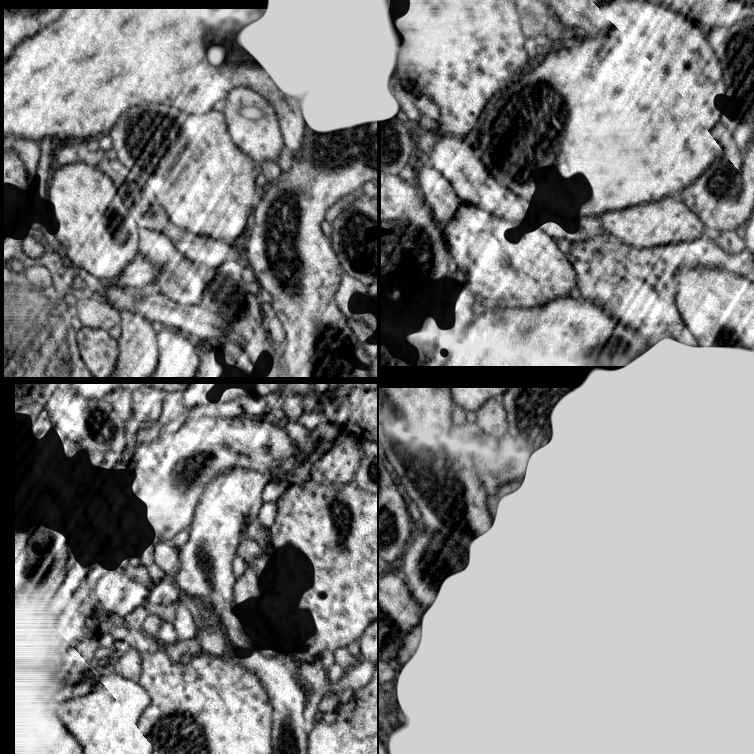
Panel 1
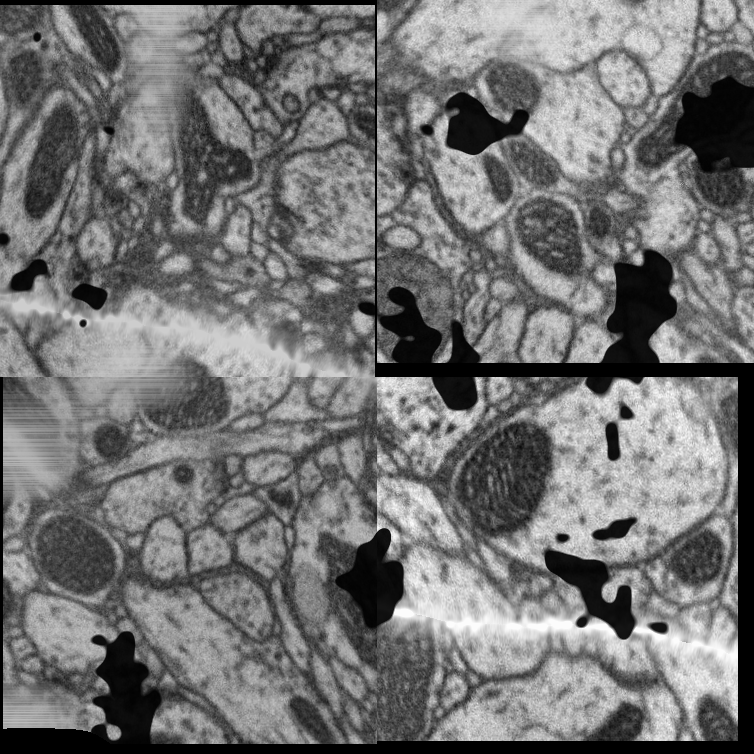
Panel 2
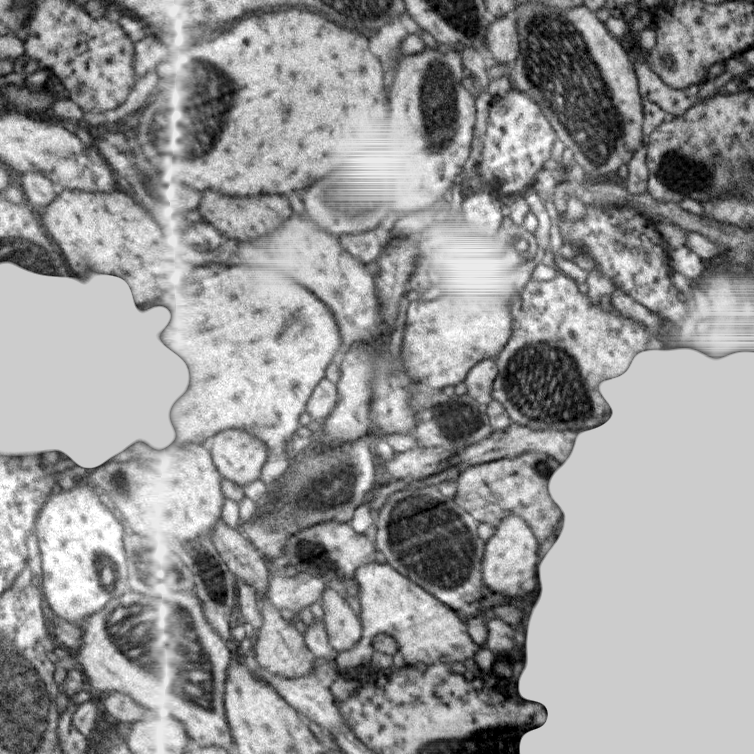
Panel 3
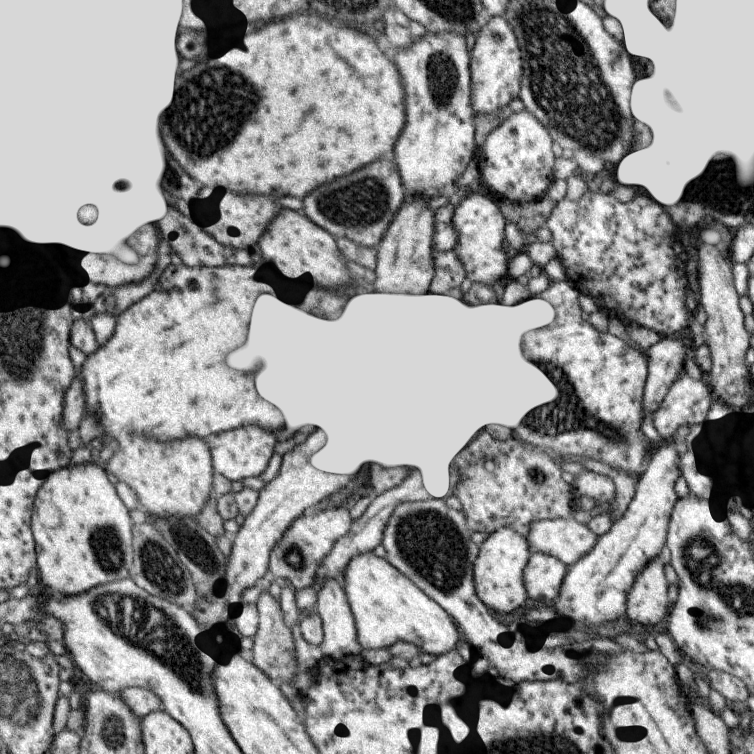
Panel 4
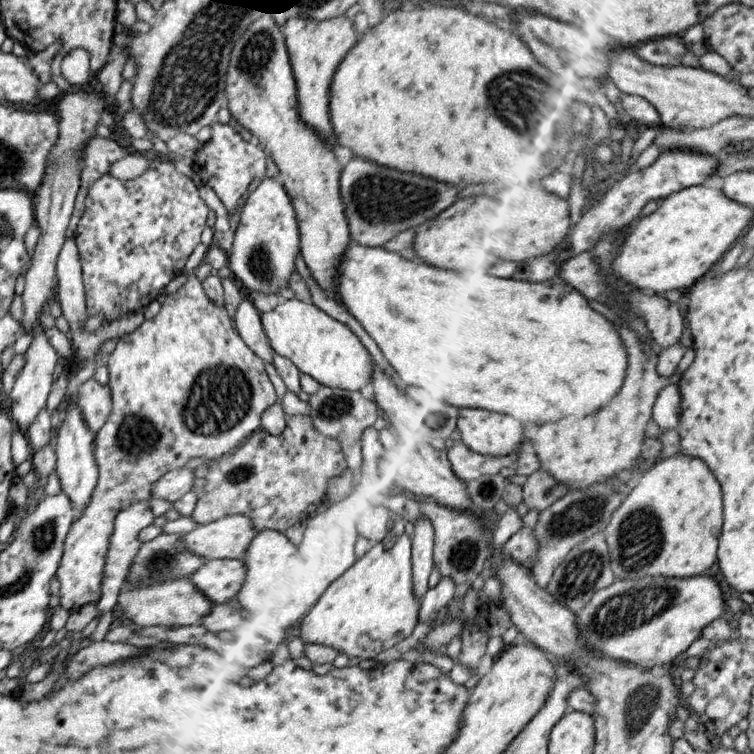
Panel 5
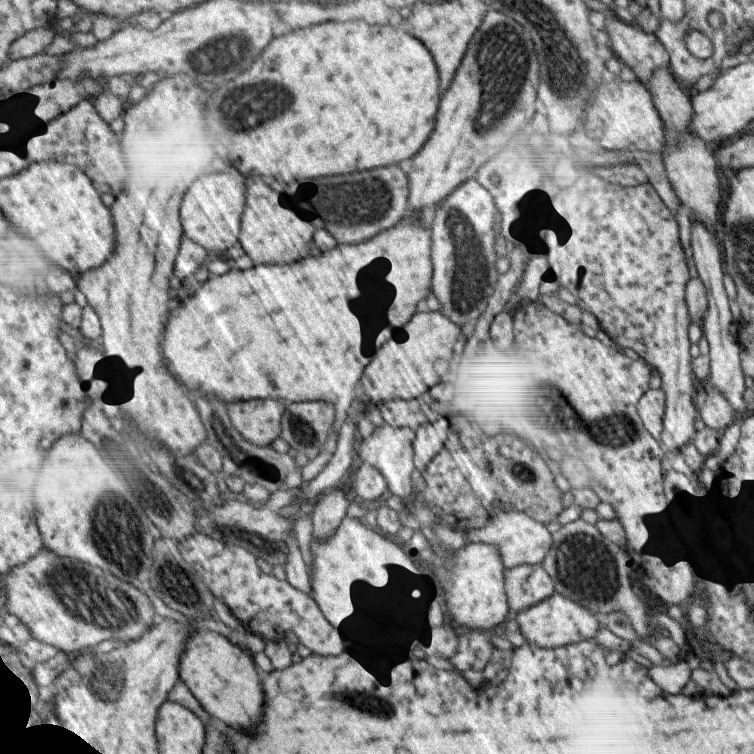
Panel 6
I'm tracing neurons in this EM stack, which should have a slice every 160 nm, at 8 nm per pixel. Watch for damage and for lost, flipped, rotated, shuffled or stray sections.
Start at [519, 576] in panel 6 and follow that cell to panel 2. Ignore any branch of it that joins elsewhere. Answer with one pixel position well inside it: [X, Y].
[207, 550]

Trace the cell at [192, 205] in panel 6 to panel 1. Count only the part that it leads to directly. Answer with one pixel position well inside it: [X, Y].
[665, 223]

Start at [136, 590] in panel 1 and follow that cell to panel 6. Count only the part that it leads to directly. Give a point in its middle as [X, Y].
[463, 271]

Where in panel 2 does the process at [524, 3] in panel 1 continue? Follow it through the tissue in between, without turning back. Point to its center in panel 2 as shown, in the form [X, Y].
[500, 387]

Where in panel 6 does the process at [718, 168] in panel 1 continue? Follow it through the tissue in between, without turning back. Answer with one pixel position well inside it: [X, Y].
[353, 207]

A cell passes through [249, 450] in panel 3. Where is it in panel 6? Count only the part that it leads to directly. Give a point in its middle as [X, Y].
[259, 421]

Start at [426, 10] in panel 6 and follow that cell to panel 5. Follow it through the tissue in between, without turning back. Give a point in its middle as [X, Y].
[316, 49]

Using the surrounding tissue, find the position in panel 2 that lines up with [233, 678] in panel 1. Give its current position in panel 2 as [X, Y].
[222, 320]

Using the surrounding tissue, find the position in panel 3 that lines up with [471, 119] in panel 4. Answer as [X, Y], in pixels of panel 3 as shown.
[471, 112]

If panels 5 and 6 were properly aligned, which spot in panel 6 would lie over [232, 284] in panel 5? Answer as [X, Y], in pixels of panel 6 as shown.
[509, 297]

